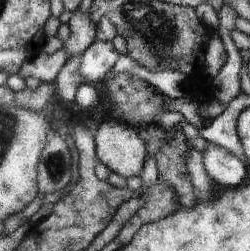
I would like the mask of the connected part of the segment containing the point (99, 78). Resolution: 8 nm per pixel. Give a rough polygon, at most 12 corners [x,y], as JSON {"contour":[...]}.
{"contour":[[95,39],[80,56],[84,83],[103,83],[119,57]]}

